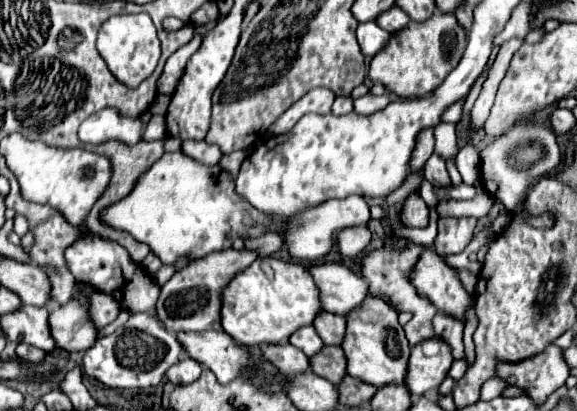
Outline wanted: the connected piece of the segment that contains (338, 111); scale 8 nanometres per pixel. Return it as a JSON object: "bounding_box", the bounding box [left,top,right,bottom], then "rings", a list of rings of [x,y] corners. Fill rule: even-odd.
{"bounding_box":[332,97,352,115],"rings":[[[336,97],[334,105],[332,105],[332,113],[334,115],[346,115],[352,111],[352,97]]]}

